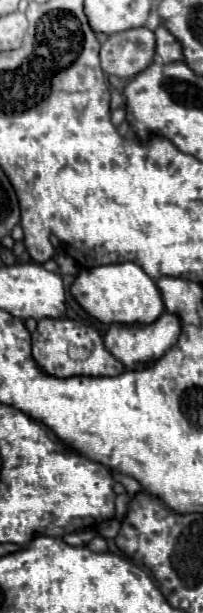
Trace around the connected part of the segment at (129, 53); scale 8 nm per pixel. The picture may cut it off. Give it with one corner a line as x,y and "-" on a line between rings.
138,27
110,35
102,43
100,61
104,73
116,75
120,79
132,79
152,63
154,53
156,53
154,31

